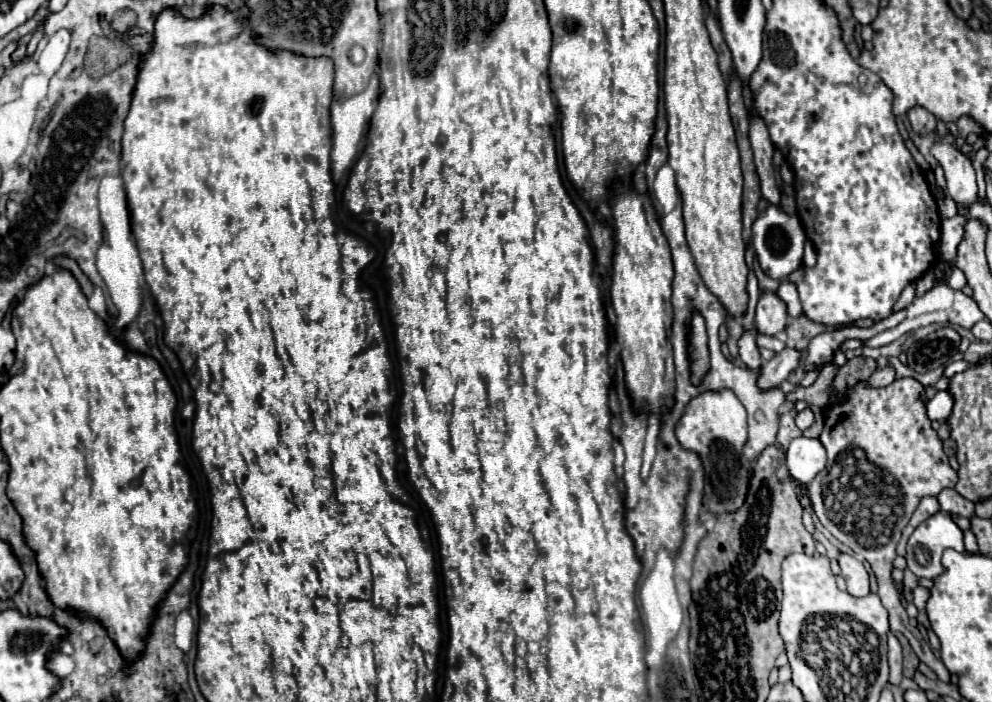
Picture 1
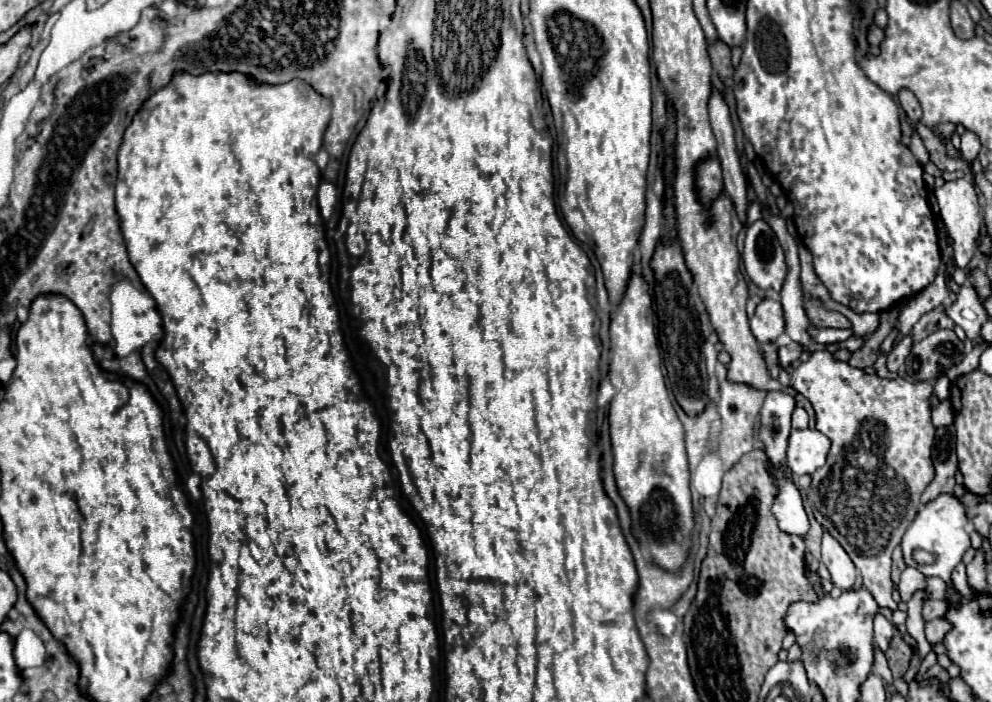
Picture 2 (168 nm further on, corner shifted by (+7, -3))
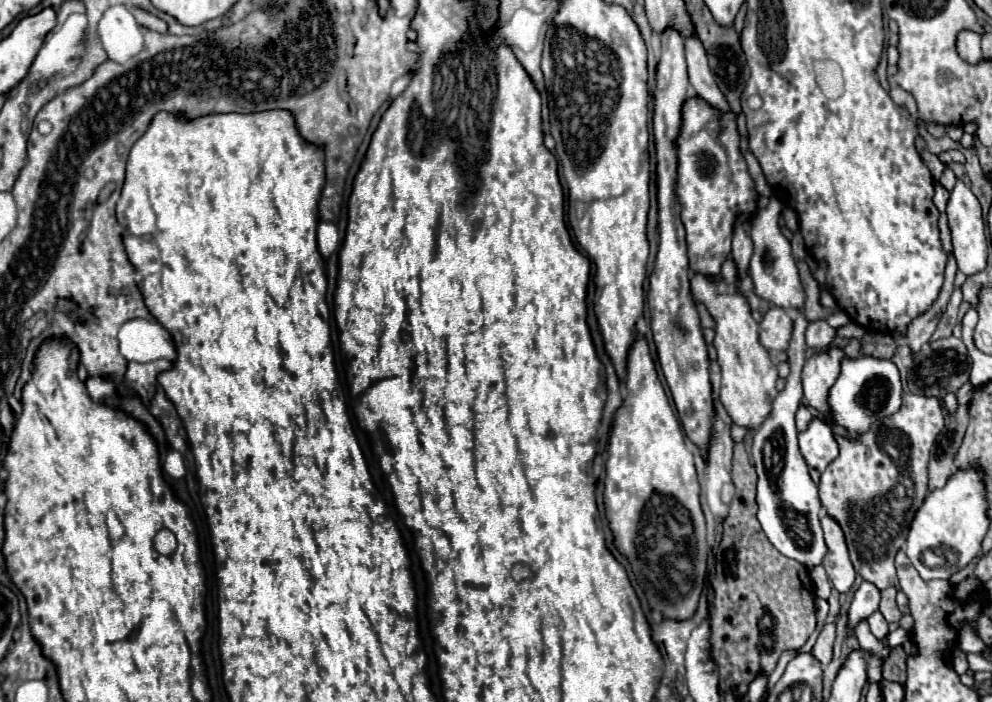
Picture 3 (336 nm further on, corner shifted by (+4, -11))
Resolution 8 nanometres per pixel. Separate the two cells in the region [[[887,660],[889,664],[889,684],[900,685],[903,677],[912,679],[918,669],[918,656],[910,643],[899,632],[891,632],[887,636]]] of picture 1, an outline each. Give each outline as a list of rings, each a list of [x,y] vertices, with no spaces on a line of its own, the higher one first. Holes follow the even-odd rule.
[[[889,633],[887,636],[887,660],[889,664],[889,684],[891,685],[900,685],[902,681],[903,674],[903,650],[901,643],[898,638],[893,634]]]
[[[893,632],[893,634],[898,638],[899,642],[901,643],[902,650],[903,650],[903,674],[906,678],[912,679],[916,670],[918,669],[918,656],[912,650],[910,643],[904,635],[899,634],[899,632]]]

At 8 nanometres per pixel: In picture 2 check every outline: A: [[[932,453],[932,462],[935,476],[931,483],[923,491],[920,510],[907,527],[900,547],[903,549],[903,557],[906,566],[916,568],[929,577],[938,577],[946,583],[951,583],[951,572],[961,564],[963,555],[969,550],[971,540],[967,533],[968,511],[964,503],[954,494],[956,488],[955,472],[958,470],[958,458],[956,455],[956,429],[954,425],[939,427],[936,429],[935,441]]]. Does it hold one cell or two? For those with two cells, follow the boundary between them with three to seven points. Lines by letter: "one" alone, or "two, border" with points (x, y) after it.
A: two, border (953, 493), (940, 493), (936, 497), (922, 503)

